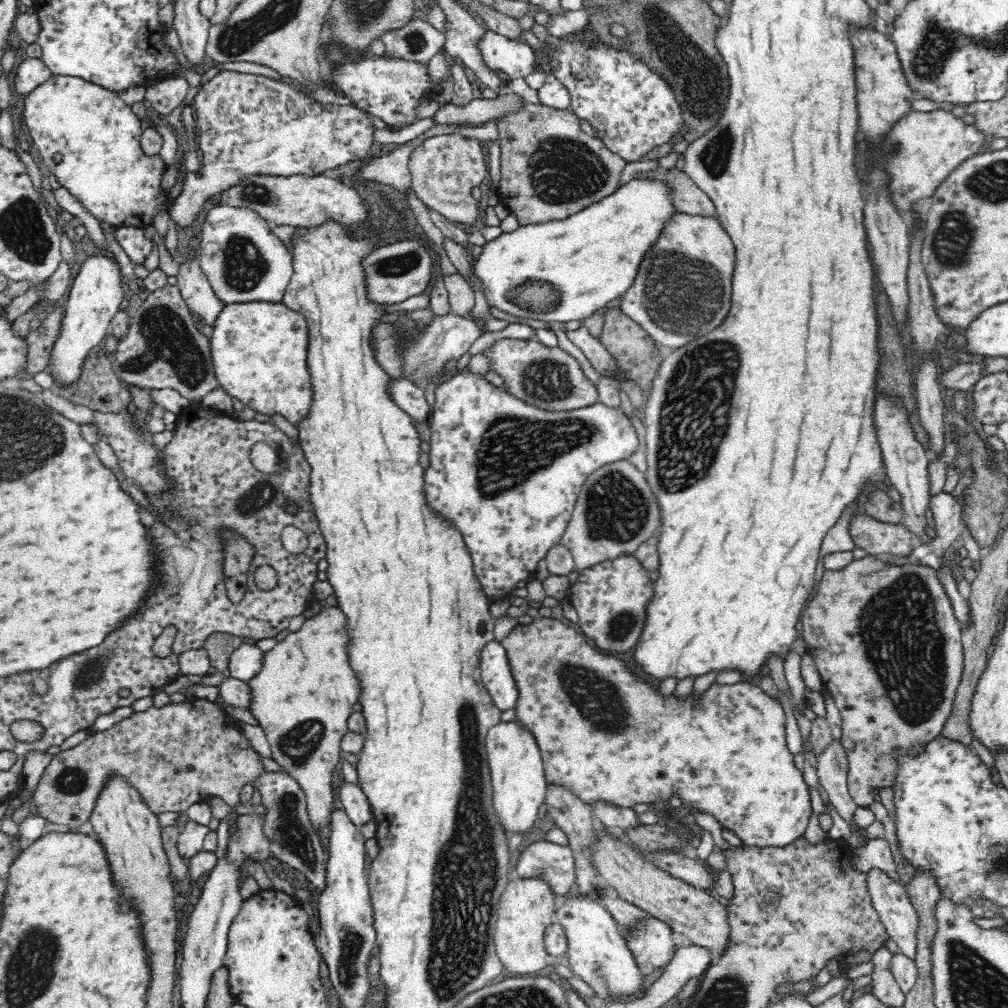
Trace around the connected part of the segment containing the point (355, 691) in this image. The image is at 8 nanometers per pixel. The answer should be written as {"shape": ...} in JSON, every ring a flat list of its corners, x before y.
{"shape":[[323,605,318,614,308,616,300,630,290,632,264,654,260,674,247,682,254,693,252,714,265,732,272,758,304,790,309,821,318,835,332,826,332,776,340,762,343,736,349,730,348,719,363,696,362,681,351,667,351,643,343,608]]}

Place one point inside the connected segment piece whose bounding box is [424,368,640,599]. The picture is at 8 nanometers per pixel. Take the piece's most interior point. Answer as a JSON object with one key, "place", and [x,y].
{"place":[508,474]}

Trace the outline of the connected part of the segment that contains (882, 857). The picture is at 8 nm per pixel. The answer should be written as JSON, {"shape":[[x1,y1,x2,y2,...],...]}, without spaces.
{"shape":[[876,838,870,840,866,847,853,848,852,866,856,870,868,872,870,868,879,868,884,871,890,879,898,882,900,886,905,886,902,882,898,868,892,855,890,842,886,838]]}

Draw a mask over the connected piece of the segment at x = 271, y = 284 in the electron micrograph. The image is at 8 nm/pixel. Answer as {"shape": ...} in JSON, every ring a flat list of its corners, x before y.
{"shape":[[218,204,207,213,200,240,199,263,222,305,235,303,282,303,293,266,288,246,249,208]]}

